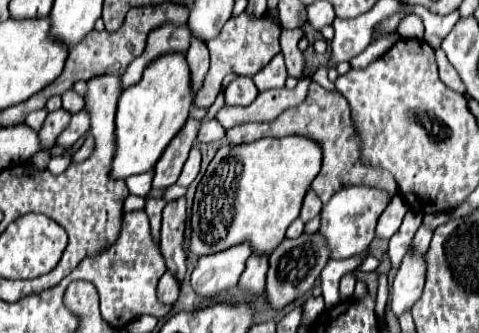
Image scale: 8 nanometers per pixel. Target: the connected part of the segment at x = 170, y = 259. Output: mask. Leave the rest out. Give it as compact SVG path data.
M179 198L175 202L167 202L167 206L163 208L159 246L167 270L171 270L171 274L175 274L179 280L185 278L185 250L183 250L185 220L187 220L185 200Z

